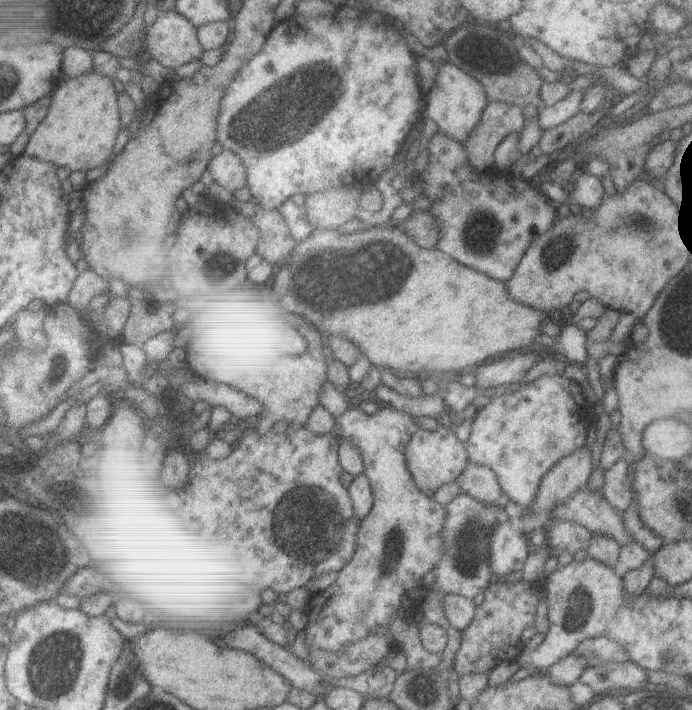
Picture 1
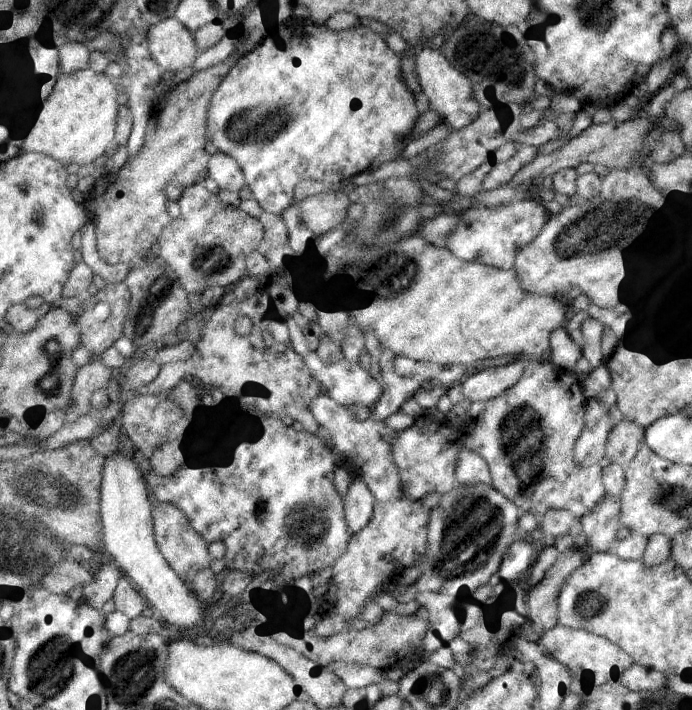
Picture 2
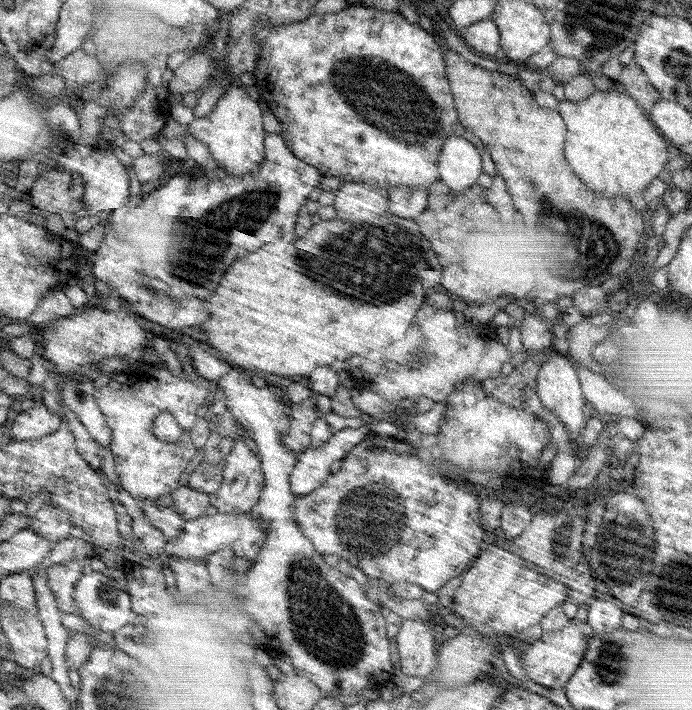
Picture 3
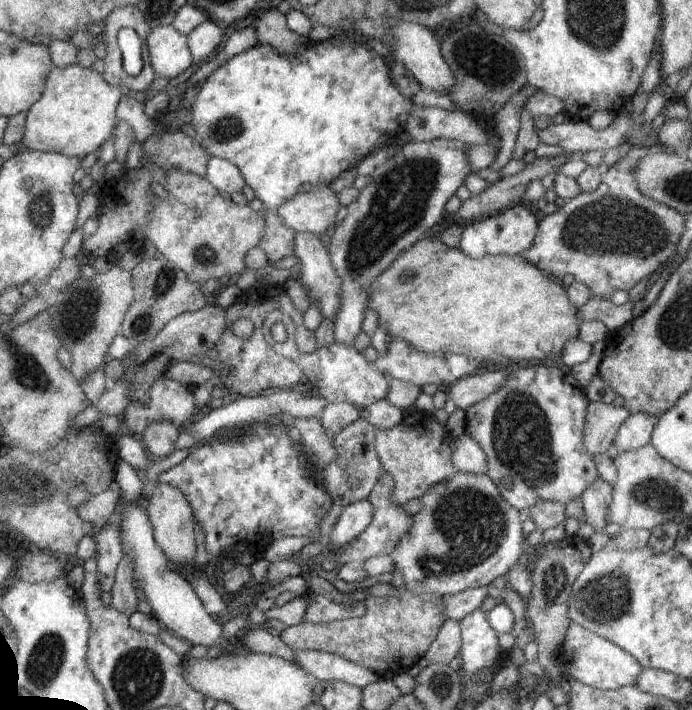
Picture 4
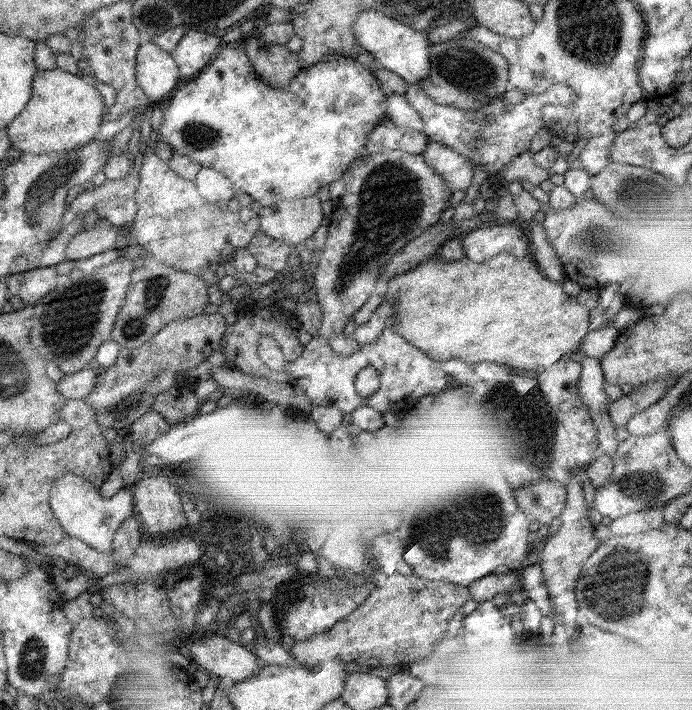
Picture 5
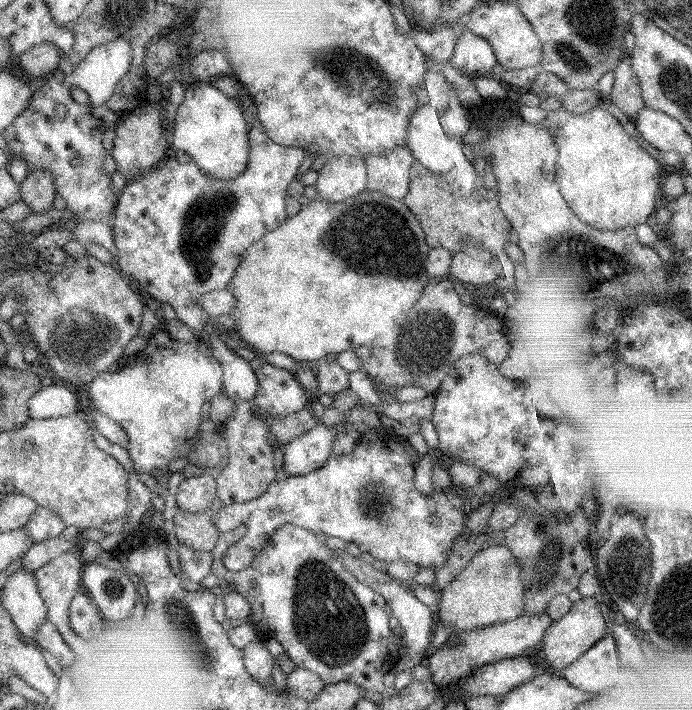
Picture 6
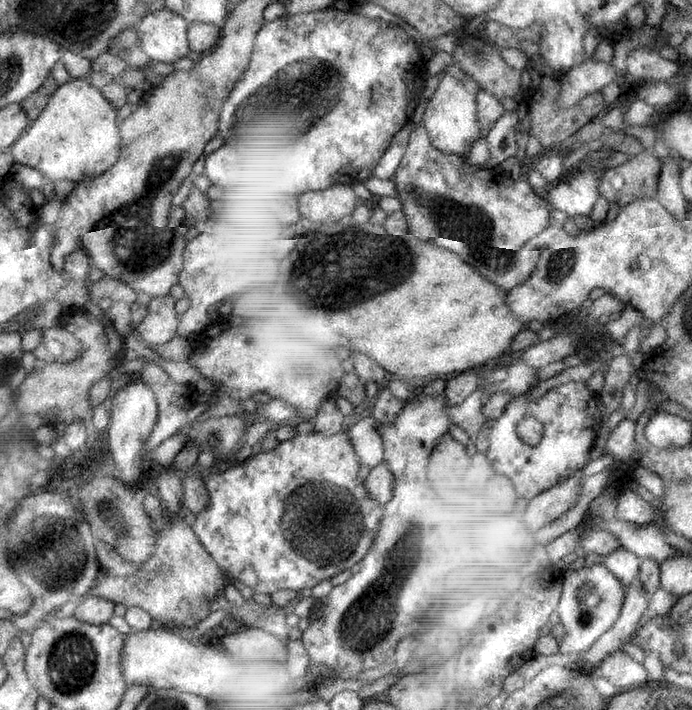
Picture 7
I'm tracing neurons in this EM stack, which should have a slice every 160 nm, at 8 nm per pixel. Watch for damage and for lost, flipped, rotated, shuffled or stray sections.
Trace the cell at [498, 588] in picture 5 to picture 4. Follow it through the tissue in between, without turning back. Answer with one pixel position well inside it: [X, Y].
[457, 607]

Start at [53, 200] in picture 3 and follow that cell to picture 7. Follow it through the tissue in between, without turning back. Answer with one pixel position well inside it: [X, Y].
[639, 179]

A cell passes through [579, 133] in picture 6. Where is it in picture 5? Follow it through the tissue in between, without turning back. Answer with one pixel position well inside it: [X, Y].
[65, 114]

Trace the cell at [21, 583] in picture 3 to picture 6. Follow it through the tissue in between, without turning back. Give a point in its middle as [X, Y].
[19, 597]

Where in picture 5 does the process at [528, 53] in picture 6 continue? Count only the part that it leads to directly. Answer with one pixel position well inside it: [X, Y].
[158, 73]

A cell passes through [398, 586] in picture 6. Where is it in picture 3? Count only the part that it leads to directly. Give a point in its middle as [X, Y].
[414, 645]

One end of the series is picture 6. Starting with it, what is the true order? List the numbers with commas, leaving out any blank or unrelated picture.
6, 3, 7, 1, 2, 4, 5

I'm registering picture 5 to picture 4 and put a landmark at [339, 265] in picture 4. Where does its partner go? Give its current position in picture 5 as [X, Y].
[331, 274]

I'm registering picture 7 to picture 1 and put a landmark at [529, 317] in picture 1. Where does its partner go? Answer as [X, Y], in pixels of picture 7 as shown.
[541, 316]

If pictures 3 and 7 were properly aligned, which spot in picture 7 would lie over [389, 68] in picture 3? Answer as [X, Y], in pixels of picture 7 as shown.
[302, 67]

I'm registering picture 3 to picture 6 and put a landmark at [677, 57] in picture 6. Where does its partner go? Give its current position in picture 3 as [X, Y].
[683, 42]

